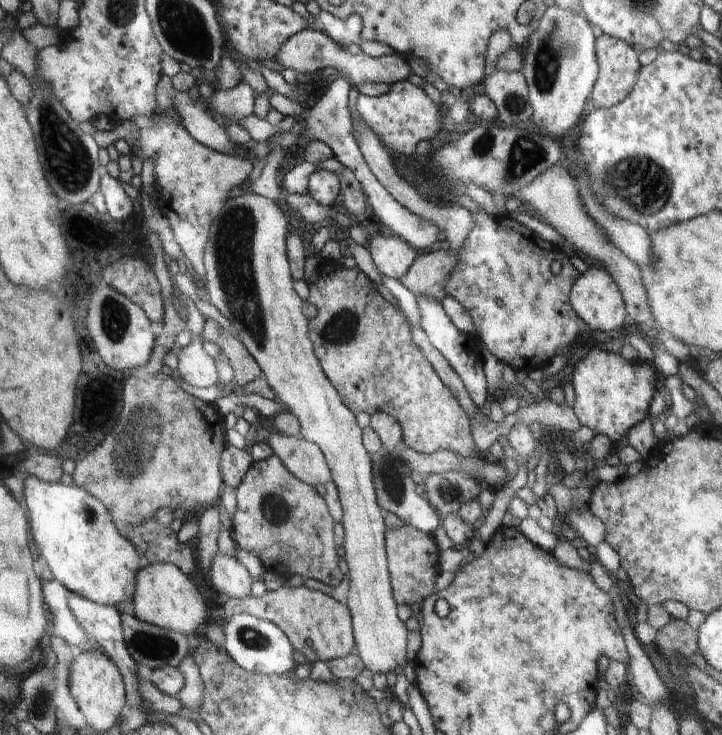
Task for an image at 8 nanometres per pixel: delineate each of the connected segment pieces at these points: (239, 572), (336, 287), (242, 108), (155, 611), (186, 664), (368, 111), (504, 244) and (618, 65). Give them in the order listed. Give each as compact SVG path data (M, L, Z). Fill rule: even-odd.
M217 552L209 573L212 584L230 599L252 596L251 588L254 580L236 557Z
M347 260L339 263L332 261L324 261L320 266L318 284L310 286L310 298L309 302L318 307L318 314L314 320L309 322L309 337L313 339L313 349L316 351L318 358L322 362L322 370L326 370L326 375L329 377L329 381L336 387L338 394L345 401L345 405L349 407L354 414L358 412L367 412L372 416L378 411L384 411L389 415L392 415L400 424L404 434L405 446L412 450L421 453L437 453L439 450L447 450L453 452L455 455L461 457L478 457L480 453L474 439L472 439L472 428L470 427L469 416L465 413L465 409L458 402L456 395L441 381L441 377L437 374L437 371L433 369L433 366L428 362L427 358L422 352L421 348L417 345L413 338L412 328L405 317L405 314L398 308L388 302L374 286L373 282L356 266L349 263Z
M240 82L232 89L216 89L209 108L221 115L238 120L253 114L255 90L248 83Z
M152 563L147 568L143 568L137 572L136 594L132 602L133 614L144 622L178 631L183 635L202 636L205 625L212 622L212 618L208 617L209 610L205 600L200 598L200 592L196 590L196 586L180 572L180 569L172 563Z
M186 657L185 661L182 661L177 667L185 677L185 686L181 692L177 694L181 706L199 713L203 703L205 686L198 666L196 666L196 663L193 661L193 657Z
M407 80L391 84L388 92L377 97L360 93L357 98L357 110L386 150L394 155L414 155L414 148L418 142L429 141L440 130L438 106L420 88L416 88Z
M486 212L472 213L474 219L474 227L472 227L471 232L466 237L463 245L458 249L459 254L459 265L455 267L455 270L451 273L449 281L445 284L446 290L449 296L454 297L462 306L468 311L468 314L473 320L473 325L475 326L475 339L484 344L488 351L490 351L494 356L498 357L504 364L511 366L515 372L518 370L518 360L522 360L524 364L532 364L534 362L546 362L550 360L554 354L560 354L568 348L568 344L578 336L578 330L580 330L580 336L588 340L588 336L591 334L591 328L582 320L577 311L570 306L571 296L570 288L573 288L572 284L576 284L577 278L580 276L576 268L574 268L570 258L564 254L564 252L552 244L550 241L545 241L534 232L526 227L526 224L519 223L511 216L488 216Z
M604 33L596 40L596 53L600 74L593 86L592 108L607 109L636 88L640 62L630 44Z

